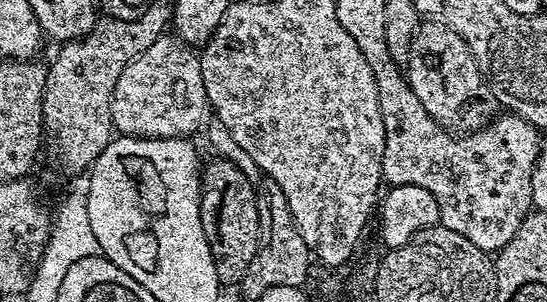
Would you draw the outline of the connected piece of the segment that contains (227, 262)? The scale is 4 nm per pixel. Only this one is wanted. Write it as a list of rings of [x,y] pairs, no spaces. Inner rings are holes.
[[[213,159],[206,161],[202,170],[202,222],[204,223],[204,235],[210,244],[210,250],[216,263],[216,275],[223,286],[237,286],[248,271],[252,259],[256,259],[258,240],[260,239],[260,215],[256,207],[255,182],[250,181],[240,167],[233,165],[231,161]]]

